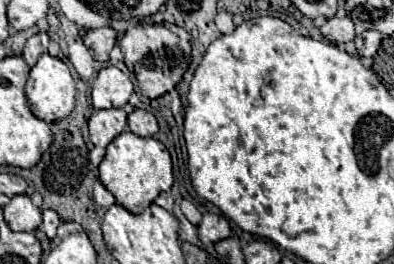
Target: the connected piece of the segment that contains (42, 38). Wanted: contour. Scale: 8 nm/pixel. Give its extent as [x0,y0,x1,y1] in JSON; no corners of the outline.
[23,32,49,66]

